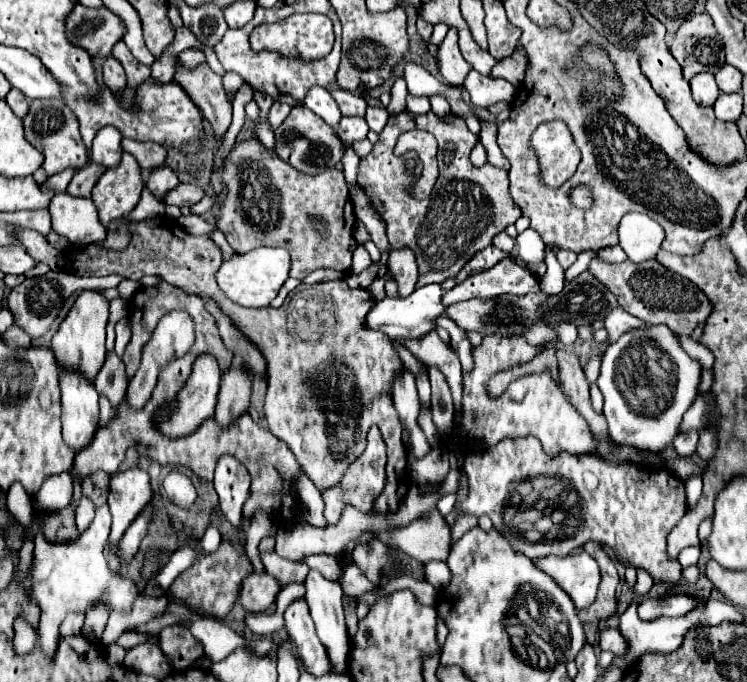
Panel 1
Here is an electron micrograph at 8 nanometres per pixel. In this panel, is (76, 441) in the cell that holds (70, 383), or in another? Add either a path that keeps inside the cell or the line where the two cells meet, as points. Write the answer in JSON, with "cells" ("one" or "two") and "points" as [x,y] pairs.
{"cells":"one","points":[[75,441]]}

